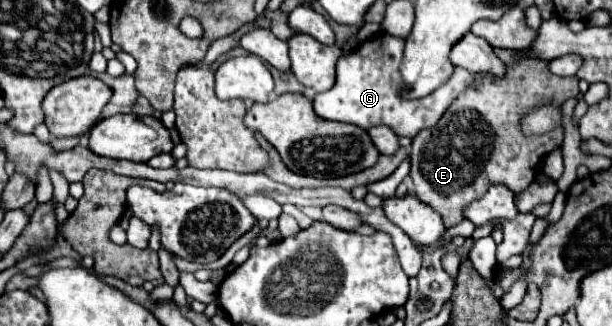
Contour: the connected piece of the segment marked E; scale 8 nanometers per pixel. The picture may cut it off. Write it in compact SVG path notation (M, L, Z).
M494 49L494 53L506 63L506 79L494 79L490 75L476 75L474 81L468 85L468 89L458 95L458 99L444 111L440 121L434 127L428 127L420 131L412 139L412 169L410 177L414 183L414 191L418 199L430 207L434 207L436 213L442 215L444 225L450 229L456 223L462 221L462 207L466 203L472 203L474 199L480 199L486 193L486 187L490 183L506 183L514 193L520 193L526 189L534 179L538 165L544 155L556 149L556 145L562 145L564 129L558 127L550 133L544 133L540 137L526 137L520 129L520 119L526 115L526 111L532 111L540 105L548 103L564 103L570 97L578 97L578 79L576 77L558 77L548 71L548 61L532 59L528 55L522 55L524 51L506 51L506 49Z

